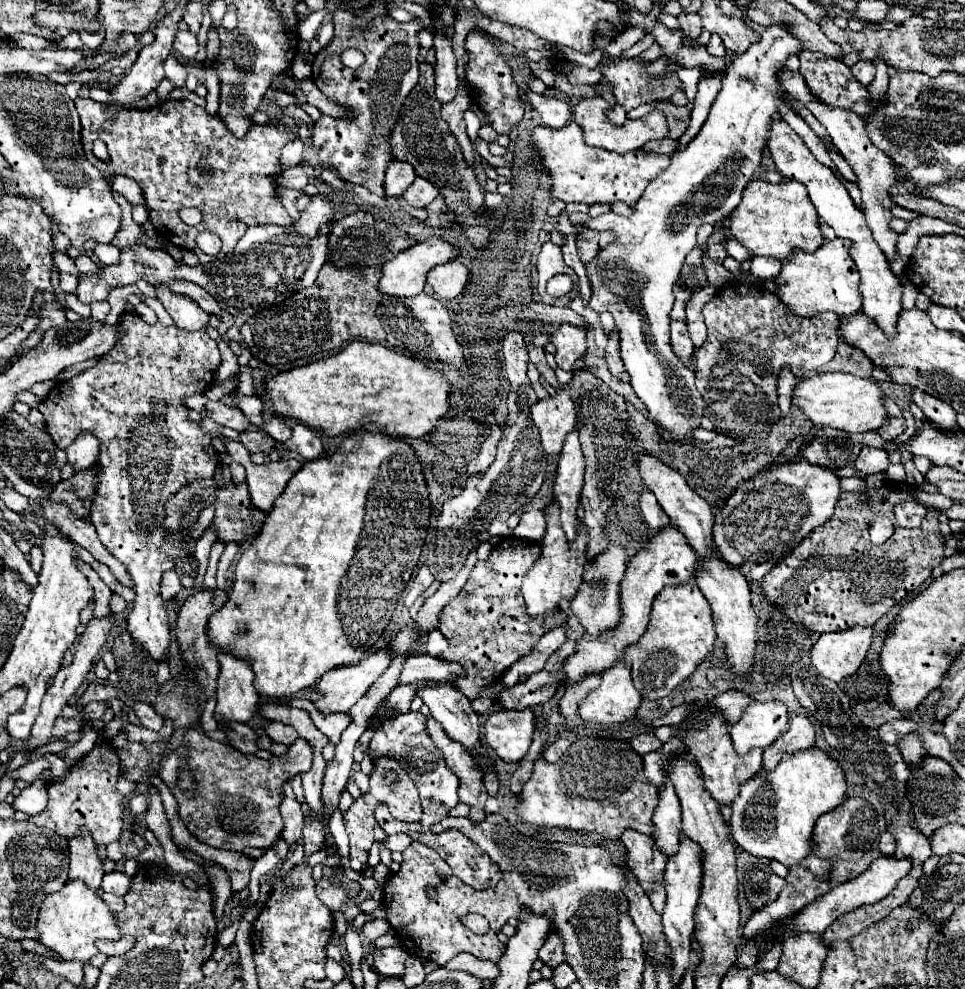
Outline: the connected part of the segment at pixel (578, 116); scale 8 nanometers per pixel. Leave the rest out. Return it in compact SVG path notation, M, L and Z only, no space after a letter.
M596 96L596 98L586 98L586 100L580 100L574 108L572 108L572 114L574 114L574 122L582 128L582 134L584 134L584 142L590 144L590 146L596 146L596 148L604 148L604 150L612 150L612 152L618 152L618 154L624 154L624 152L634 152L638 150L642 144L646 144L648 140L662 140L666 138L668 134L668 126L666 126L666 118L660 110L654 110L650 114L646 114L646 118L638 118L638 120L626 120L626 124L622 128L614 128L608 118L606 118L606 108L608 104Z

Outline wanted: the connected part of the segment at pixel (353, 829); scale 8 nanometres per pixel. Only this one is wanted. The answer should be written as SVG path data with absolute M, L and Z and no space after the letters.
M380 756L374 762L368 792L354 800L354 804L344 812L344 826L350 836L350 866L354 872L362 872L368 866L368 852L370 846L376 842L374 838L374 828L378 826L378 822L374 820L376 806L380 806L384 798L390 798L394 792L402 790L402 786L396 790L380 790L380 776L388 766L400 766L400 762L390 756Z

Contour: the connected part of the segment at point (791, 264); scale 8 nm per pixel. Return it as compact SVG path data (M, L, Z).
M834 238L824 242L816 252L796 252L792 260L782 262L780 276L774 280L780 284L778 298L800 316L816 316L820 312L834 312L838 316L852 316L862 308L862 296L858 292L858 268L854 268L850 256L850 240Z

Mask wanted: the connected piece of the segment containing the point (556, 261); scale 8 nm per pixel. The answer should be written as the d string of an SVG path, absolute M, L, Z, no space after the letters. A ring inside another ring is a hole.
M546 242L538 254L538 262L536 262L536 282L538 282L538 294L542 298L542 302L552 304L552 306L564 306L568 304L576 294L578 294L579 282L578 277L572 268L568 268L564 264L562 258L562 250L558 244L554 242ZM556 274L568 274L572 278L572 290L560 298L552 298L546 292L546 282L556 276Z

